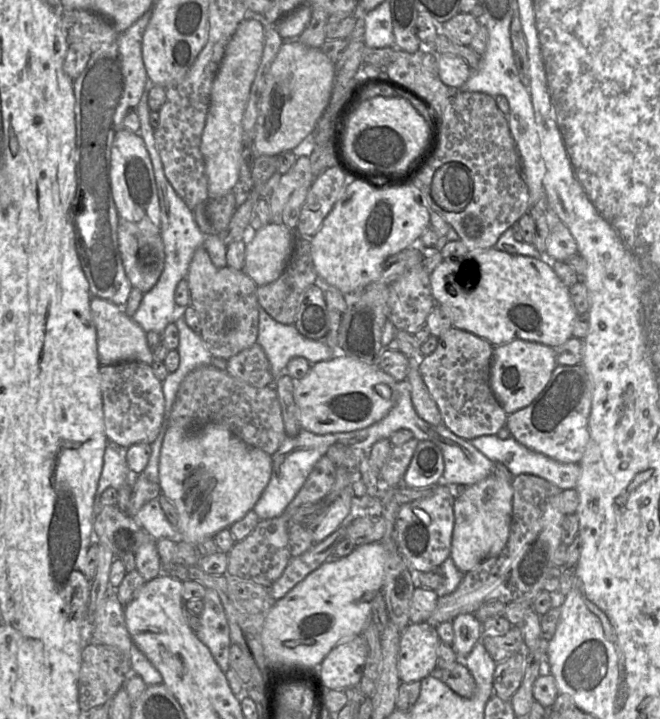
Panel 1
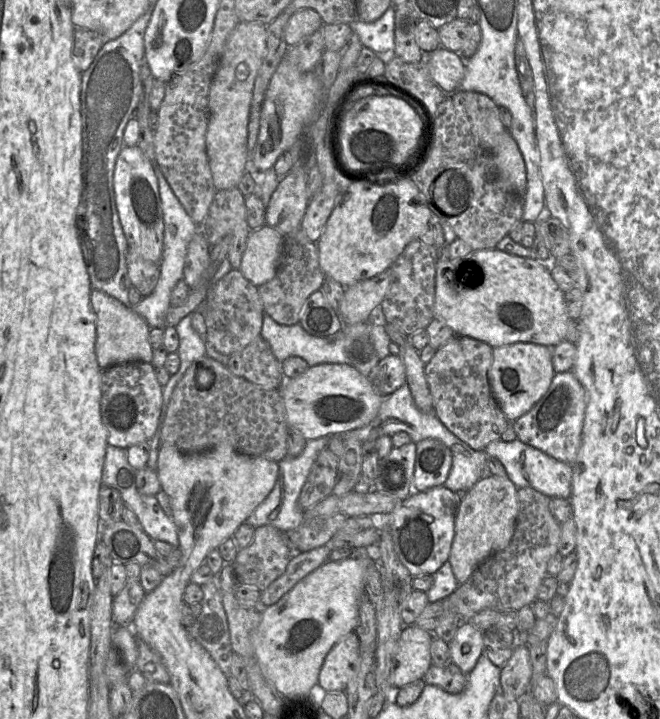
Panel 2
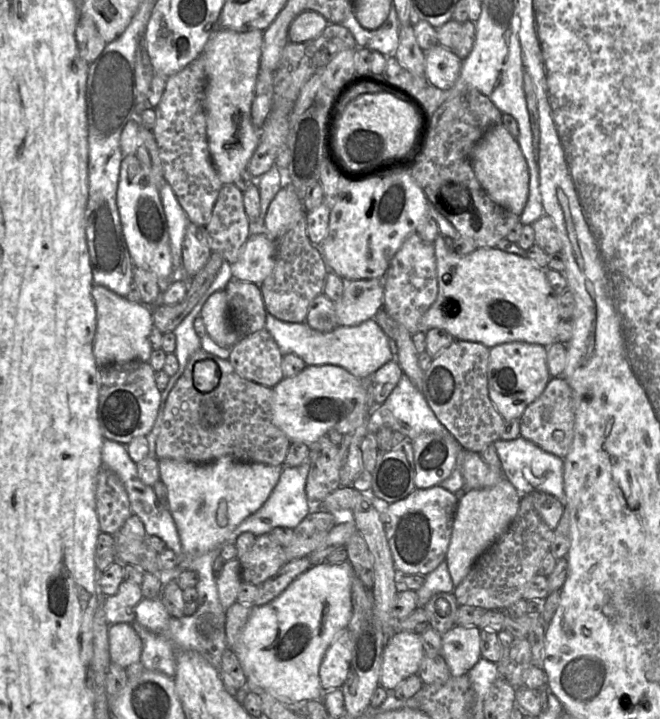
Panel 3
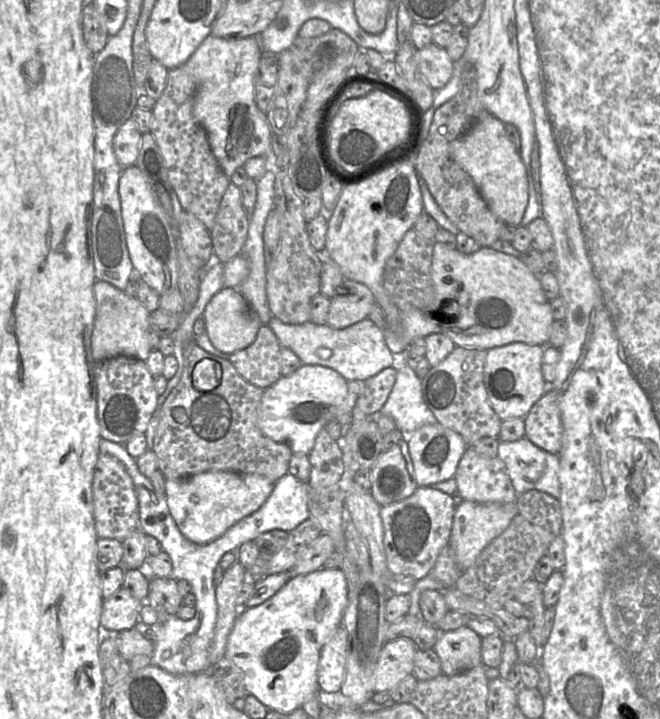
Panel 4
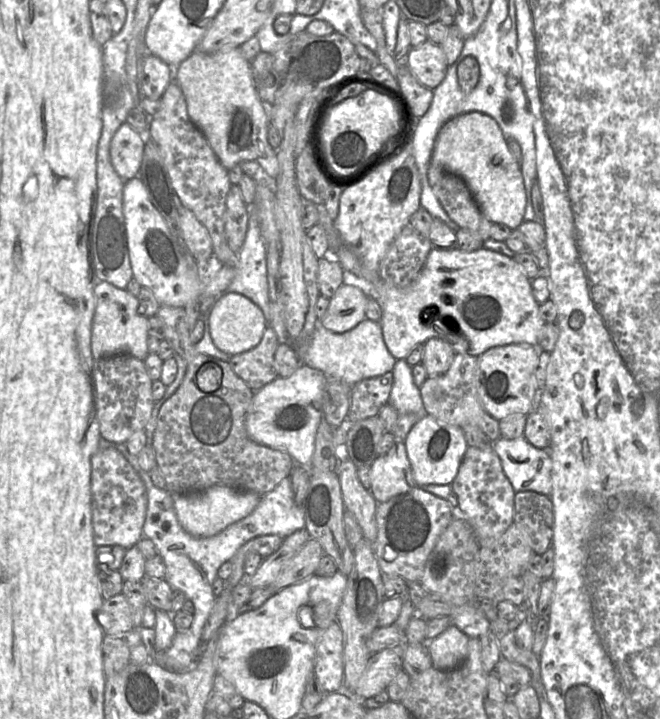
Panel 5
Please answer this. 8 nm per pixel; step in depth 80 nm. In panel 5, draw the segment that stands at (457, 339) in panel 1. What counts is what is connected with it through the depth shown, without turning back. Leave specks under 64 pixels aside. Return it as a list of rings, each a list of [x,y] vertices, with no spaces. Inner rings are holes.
[[[456,354],[450,368],[440,376],[428,377],[420,392],[428,415],[459,427],[475,424],[494,442],[501,437],[499,421],[486,412],[478,393],[478,357]]]

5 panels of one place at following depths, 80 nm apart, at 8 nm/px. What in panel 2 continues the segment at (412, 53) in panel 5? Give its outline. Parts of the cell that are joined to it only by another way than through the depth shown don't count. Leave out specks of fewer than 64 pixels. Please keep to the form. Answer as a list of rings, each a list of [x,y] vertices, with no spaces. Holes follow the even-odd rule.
[[[443,46],[426,54],[425,65],[434,82],[445,93],[454,93],[466,73],[466,60],[458,52]]]

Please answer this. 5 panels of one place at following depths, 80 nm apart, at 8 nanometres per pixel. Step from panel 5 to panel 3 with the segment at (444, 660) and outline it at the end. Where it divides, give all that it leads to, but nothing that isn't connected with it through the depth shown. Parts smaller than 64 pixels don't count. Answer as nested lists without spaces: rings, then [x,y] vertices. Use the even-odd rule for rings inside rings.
[[[454,626],[442,636],[441,656],[452,677],[468,674],[481,658],[480,632],[477,627]]]

